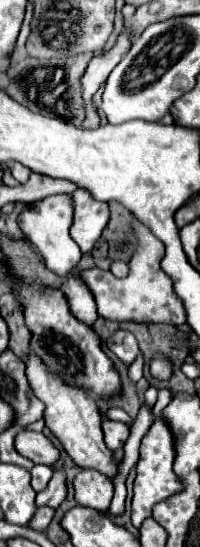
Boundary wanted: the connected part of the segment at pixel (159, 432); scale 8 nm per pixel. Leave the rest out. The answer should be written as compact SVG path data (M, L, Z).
M160 417L152 423L152 427L148 429L148 433L142 439L140 445L140 461L136 467L136 481L134 481L134 499L132 499L132 525L136 529L140 529L142 521L152 517L152 507L176 493L180 493L184 489L182 479L174 473L172 463L174 463L176 451L174 451L174 433L170 429L170 425Z

